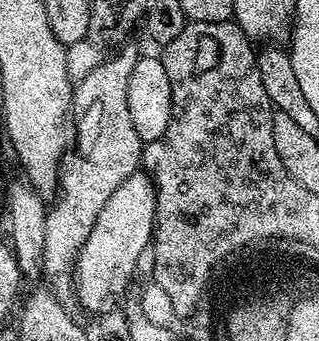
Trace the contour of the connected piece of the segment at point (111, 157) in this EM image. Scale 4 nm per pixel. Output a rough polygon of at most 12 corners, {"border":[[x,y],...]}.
{"border":[[131,44],[73,90],[73,149],[45,220],[67,270],[91,218],[140,169]]}

